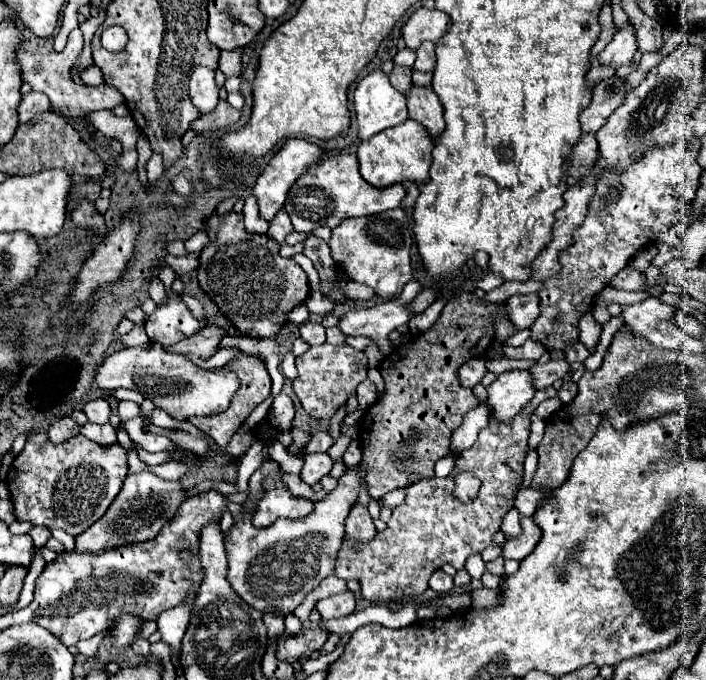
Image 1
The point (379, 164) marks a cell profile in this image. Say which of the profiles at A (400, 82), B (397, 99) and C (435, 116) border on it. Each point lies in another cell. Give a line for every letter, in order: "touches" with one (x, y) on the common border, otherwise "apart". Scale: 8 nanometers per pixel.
A: apart
B: touches (383, 130)
C: touches (422, 125)

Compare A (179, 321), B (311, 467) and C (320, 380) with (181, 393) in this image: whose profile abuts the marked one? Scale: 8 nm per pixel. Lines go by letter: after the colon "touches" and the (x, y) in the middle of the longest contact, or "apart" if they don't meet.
A: touches (157, 342)
B: apart
C: apart

